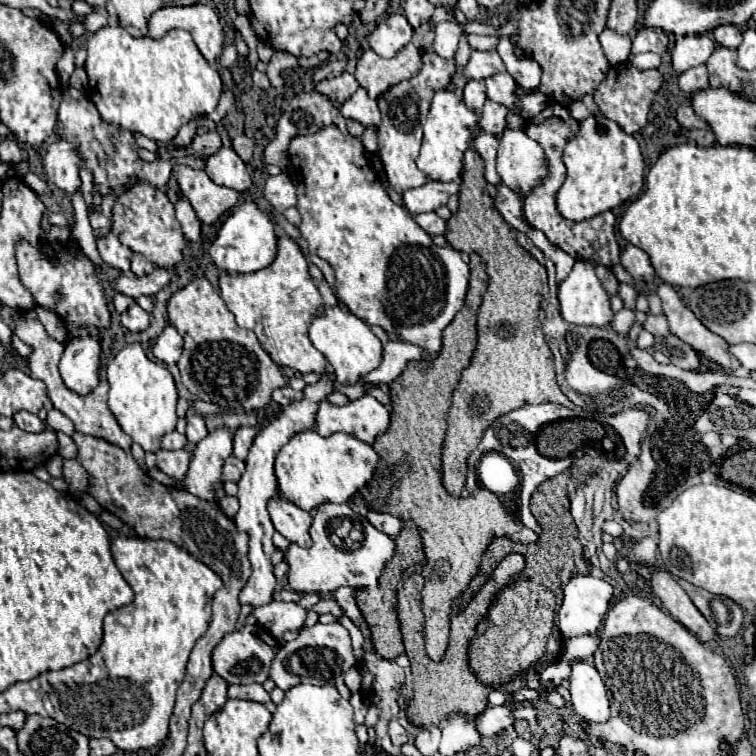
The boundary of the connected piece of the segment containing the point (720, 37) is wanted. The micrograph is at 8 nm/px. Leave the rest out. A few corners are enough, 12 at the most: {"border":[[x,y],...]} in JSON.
{"border":[[734,25],[714,29],[718,45],[736,49],[742,41],[742,31]]}

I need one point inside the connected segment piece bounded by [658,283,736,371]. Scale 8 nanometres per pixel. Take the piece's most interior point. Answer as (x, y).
(683, 324)

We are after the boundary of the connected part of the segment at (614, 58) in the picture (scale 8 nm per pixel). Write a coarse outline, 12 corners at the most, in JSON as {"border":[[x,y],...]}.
{"border":[[608,27],[600,33],[602,49],[612,65],[624,63],[630,37]]}

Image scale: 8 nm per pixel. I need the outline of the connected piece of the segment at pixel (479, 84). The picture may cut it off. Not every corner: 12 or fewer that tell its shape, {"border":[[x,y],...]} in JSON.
{"border":[[482,79],[468,81],[464,103],[482,111],[486,101],[486,85]]}

